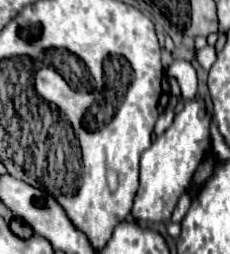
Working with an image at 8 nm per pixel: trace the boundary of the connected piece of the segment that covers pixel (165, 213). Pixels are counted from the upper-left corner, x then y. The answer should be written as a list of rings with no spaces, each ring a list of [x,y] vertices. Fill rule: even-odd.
[[[201,98],[185,102],[183,110],[175,114],[175,120],[169,130],[165,130],[155,142],[151,144],[149,150],[143,152],[141,156],[141,184],[135,196],[135,204],[131,214],[137,220],[149,220],[149,222],[169,222],[175,204],[179,198],[185,194],[185,190],[191,184],[191,178],[211,150],[211,116]]]

